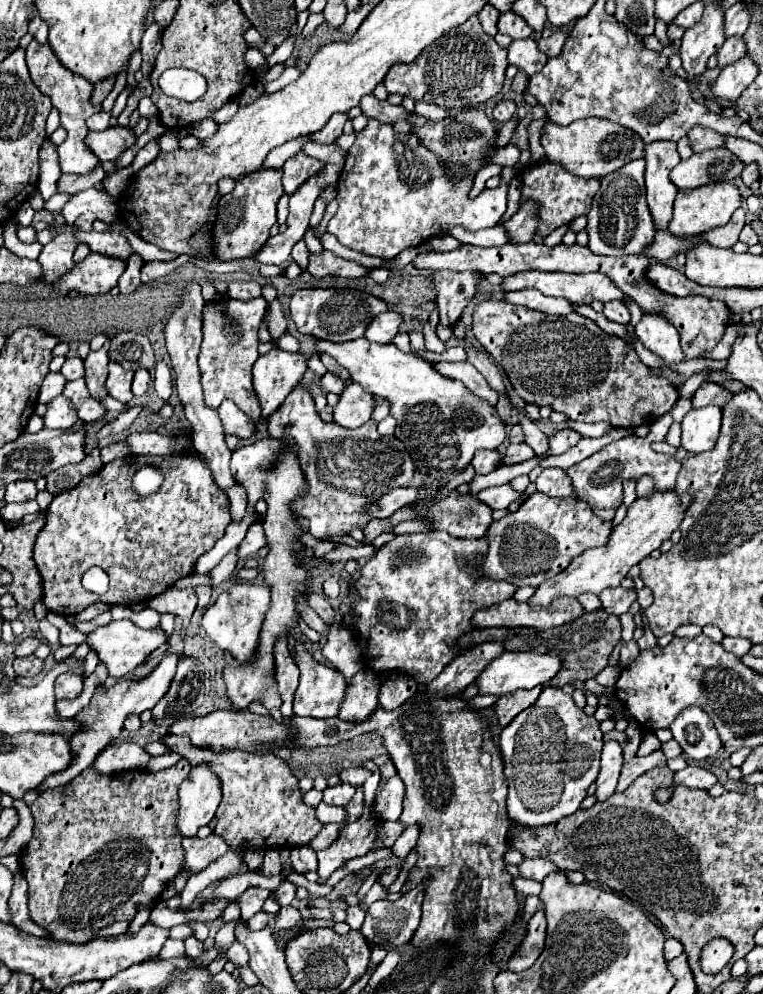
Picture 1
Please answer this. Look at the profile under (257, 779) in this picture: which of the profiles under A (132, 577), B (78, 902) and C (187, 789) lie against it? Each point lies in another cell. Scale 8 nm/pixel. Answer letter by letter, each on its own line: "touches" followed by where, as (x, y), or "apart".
A: apart
B: touches (186, 760)
C: touches (218, 778)

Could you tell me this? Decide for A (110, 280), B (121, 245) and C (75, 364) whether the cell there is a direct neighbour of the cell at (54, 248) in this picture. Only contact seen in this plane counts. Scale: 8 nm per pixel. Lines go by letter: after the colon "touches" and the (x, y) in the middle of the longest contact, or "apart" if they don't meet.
A: touches (62, 274)
B: touches (76, 236)
C: apart

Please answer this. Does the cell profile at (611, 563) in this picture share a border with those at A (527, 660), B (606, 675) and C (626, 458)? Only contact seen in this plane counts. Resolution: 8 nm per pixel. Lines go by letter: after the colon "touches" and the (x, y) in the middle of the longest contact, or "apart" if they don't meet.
A: apart
B: apart
C: touches (663, 493)

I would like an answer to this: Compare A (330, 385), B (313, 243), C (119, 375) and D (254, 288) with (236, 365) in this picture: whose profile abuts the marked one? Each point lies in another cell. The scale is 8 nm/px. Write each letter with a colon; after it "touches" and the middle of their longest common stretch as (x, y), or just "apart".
A: apart
B: apart
C: apart
D: touches (243, 300)

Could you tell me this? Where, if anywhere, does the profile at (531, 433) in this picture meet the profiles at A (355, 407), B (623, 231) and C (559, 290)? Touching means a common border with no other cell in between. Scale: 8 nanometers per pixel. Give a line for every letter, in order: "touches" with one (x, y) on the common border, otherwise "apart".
A: apart
B: apart
C: apart

